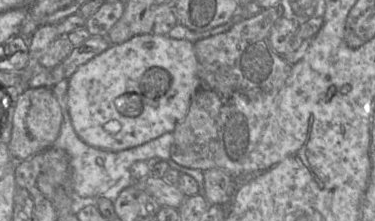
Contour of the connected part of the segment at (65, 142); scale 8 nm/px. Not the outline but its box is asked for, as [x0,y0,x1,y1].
[28,69,204,203]

